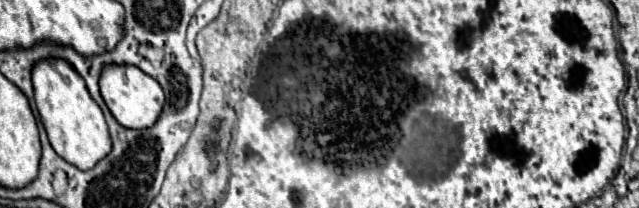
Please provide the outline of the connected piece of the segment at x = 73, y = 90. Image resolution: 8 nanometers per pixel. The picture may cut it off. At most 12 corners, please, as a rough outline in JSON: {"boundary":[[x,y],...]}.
{"boundary":[[66,61],[32,71],[50,145],[80,171],[110,155],[104,113]]}

